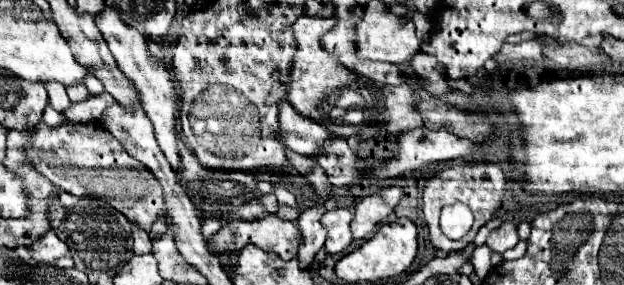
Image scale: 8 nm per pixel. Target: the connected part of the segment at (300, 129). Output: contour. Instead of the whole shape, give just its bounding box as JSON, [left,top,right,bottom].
[278,100,332,156]

